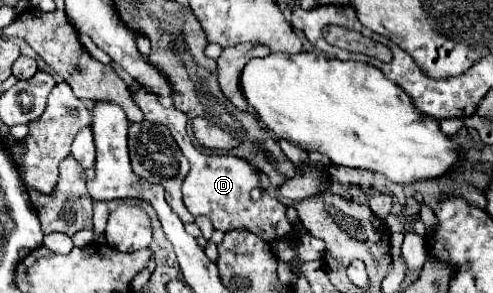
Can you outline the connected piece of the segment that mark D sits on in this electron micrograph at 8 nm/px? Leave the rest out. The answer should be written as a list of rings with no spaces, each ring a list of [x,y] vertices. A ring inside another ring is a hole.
[[[139,88],[131,96],[133,96],[133,102],[143,110],[145,120],[149,120],[153,124],[167,126],[171,136],[175,138],[177,146],[181,148],[181,152],[189,158],[191,172],[187,174],[187,178],[183,182],[183,202],[195,218],[197,216],[209,216],[211,222],[213,222],[213,228],[221,230],[221,232],[229,232],[229,230],[235,230],[235,228],[249,228],[253,234],[257,234],[265,242],[275,242],[275,240],[281,240],[281,238],[297,242],[295,240],[297,232],[285,216],[287,206],[279,198],[267,194],[265,190],[261,190],[259,200],[251,198],[251,190],[261,188],[261,182],[259,182],[259,172],[253,166],[249,166],[247,160],[237,158],[237,156],[225,156],[225,154],[219,156],[219,154],[199,152],[187,136],[187,130],[185,130],[187,116],[181,114],[181,110],[161,106],[157,96],[147,92],[145,88]]]

